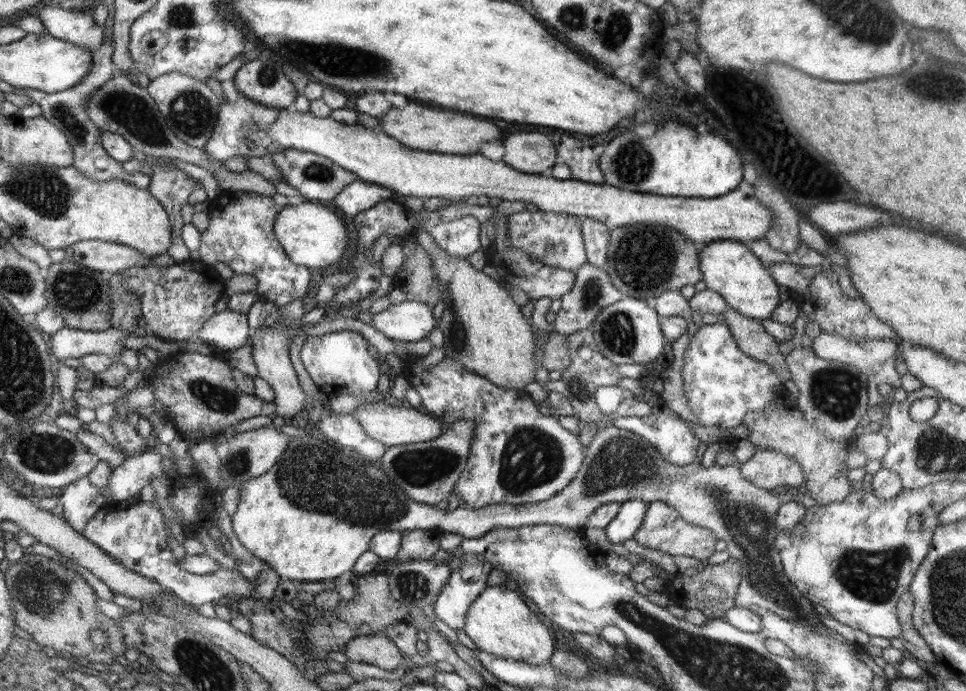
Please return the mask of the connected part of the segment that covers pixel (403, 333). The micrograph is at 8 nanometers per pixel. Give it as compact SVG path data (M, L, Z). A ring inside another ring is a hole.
M405 301L373 315L370 326L388 338L405 342L426 339L436 328L433 310L422 302Z

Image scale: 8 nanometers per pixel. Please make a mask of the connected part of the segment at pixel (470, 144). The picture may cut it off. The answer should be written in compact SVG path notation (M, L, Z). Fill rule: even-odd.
M410 102L399 109L392 106L387 114L376 116L380 122L378 130L393 136L399 143L405 144L414 150L439 152L444 154L471 155L481 150L484 142L498 140L502 136L500 128L484 118L456 114L450 110L438 110L438 108L426 108L422 104Z

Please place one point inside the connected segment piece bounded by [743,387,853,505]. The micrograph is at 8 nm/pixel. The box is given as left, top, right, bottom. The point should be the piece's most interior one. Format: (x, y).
(780, 426)

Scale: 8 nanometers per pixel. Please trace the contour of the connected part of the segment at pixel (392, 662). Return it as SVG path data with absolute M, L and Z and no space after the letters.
M386 635L357 636L345 646L346 656L350 661L370 664L386 671L394 671L404 658L402 652Z

